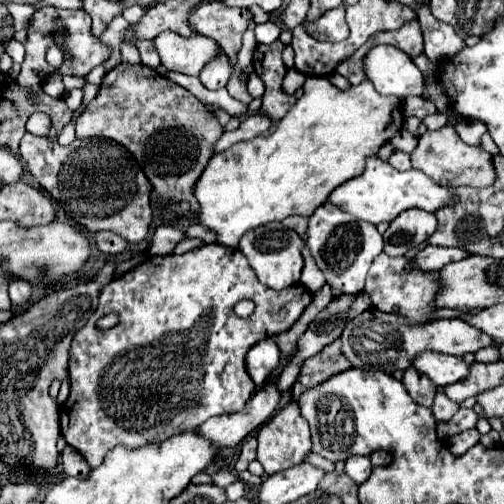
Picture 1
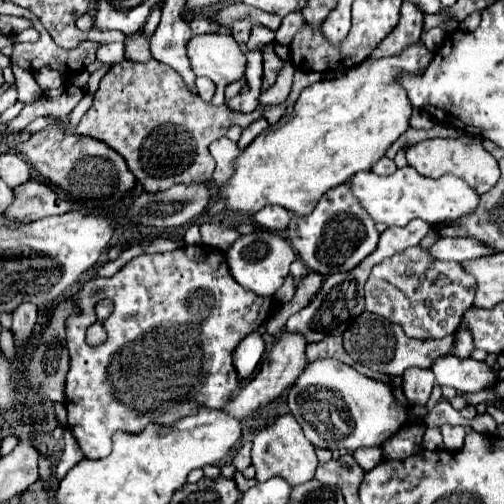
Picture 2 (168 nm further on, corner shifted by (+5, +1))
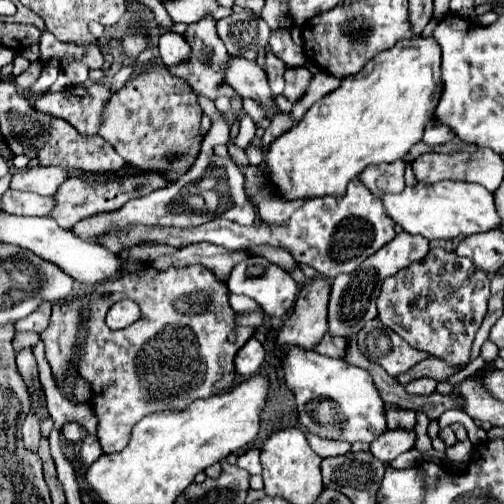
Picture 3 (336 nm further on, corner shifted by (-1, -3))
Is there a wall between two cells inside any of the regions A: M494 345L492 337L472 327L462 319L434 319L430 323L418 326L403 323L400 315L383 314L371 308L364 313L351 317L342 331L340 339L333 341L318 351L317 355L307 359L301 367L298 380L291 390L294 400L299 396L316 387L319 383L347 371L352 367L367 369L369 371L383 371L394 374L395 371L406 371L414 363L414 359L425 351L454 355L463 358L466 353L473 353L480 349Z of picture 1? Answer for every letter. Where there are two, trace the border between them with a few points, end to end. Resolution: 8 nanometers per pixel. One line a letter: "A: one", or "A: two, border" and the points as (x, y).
A: two, border (340, 339), (341, 352), (352, 366)

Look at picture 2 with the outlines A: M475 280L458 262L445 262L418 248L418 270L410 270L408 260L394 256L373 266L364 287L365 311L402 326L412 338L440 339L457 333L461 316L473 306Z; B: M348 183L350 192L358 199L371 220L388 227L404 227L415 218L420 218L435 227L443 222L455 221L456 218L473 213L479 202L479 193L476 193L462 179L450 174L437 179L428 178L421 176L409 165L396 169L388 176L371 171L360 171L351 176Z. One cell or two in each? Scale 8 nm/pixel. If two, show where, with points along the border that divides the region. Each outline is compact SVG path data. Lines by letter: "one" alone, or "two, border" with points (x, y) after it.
A: one
B: one

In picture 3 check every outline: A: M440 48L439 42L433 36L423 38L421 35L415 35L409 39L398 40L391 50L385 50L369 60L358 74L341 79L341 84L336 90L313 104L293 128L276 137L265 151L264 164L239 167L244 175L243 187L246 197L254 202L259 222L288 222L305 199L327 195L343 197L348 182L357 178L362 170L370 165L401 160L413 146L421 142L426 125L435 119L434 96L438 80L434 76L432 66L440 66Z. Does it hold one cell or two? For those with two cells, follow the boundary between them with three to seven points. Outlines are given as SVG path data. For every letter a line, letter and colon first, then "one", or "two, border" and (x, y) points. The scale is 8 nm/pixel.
A: two, border (264, 164), (272, 185), (281, 196), (304, 199)

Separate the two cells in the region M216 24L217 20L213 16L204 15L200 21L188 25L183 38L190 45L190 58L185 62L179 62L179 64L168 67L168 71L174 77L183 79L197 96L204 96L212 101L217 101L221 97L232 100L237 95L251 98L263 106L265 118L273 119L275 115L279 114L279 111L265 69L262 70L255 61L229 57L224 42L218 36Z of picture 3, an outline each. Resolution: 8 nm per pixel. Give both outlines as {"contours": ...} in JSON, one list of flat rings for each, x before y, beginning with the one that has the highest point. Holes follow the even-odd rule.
{"contours":[[[204,15,203,19,188,25,183,38,190,45,190,58,185,62,179,62,168,67,168,71,174,77,181,78,190,86,197,96,204,96,212,101,225,97,232,100,237,93,225,82,225,67,229,63,229,55,224,42,217,33,217,20,210,15]],[[229,57,229,63,225,67,225,82,240,97,251,98,260,103,265,110,265,118,273,119,279,114,274,101,275,94,269,86,265,69,262,70,257,62]]]}

